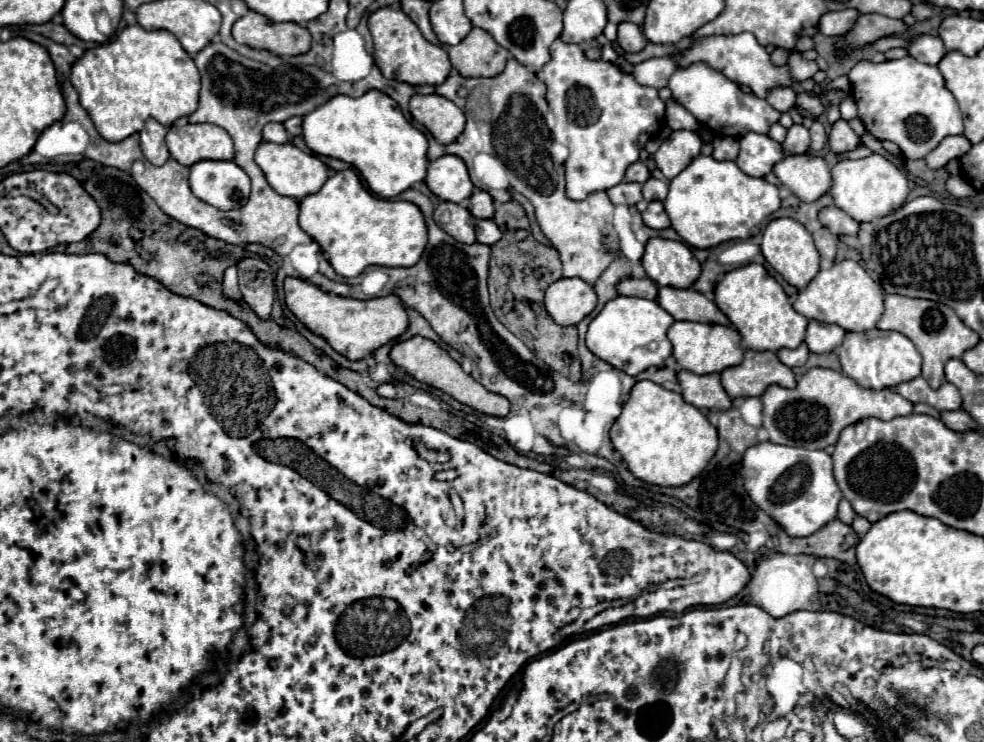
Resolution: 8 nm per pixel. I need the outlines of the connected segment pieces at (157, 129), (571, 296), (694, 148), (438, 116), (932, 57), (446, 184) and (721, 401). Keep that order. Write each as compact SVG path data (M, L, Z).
M148 119L144 129L140 131L140 149L152 165L164 165L170 157L168 147L164 143L166 133L168 133L168 129L164 125L160 125L156 119Z
M564 277L546 289L544 305L560 327L570 327L578 325L596 307L596 293L586 281Z
M674 131L654 153L654 161L666 179L674 179L692 157L700 155L700 149L702 139L694 131Z
M436 93L414 95L410 99L410 113L440 145L452 143L464 131L464 113L452 101Z
M918 35L912 39L908 53L920 61L920 63L928 63L928 65L938 65L942 61L942 57L946 55L944 43L940 41L940 37L932 37L932 35Z
M444 155L432 161L428 165L426 185L440 201L452 203L466 201L474 189L464 161L456 155Z
M678 371L682 397L686 403L700 409L730 409L732 399L720 385L720 375L696 375L690 371Z

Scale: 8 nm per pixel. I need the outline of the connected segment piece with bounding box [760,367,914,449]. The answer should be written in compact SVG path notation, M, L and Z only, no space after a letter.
M822 367L806 371L794 389L770 385L760 395L760 401L764 405L764 429L768 431L770 441L804 449L824 449L828 445L834 445L840 431L860 419L876 417L890 421L900 415L910 415L914 407L908 399L900 397L892 389L864 389L856 385L856 381L852 381L850 377Z

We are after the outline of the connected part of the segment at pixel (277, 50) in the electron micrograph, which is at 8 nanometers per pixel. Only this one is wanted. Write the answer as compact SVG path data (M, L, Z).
M248 11L240 17L232 27L232 35L242 45L266 49L282 57L306 53L312 41L306 27L298 23L272 23L256 11Z

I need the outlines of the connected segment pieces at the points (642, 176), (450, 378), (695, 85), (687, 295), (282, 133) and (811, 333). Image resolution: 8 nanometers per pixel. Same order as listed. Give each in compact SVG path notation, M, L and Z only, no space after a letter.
M640 161L632 163L632 165L626 169L626 177L624 177L626 183L646 183L648 179L650 179L650 171L648 171L648 167L646 167L644 163L640 163Z
M412 337L408 341L396 343L392 347L392 351L390 351L390 359L392 359L392 363L396 367L402 367L416 381L432 385L432 387L448 393L456 401L460 401L460 403L464 403L464 405L468 405L468 407L472 407L472 409L476 409L480 413L494 415L494 417L504 417L510 411L510 403L508 403L506 397L484 389L478 381L474 381L468 373L464 373L462 367L440 345L436 345L434 341L430 341L426 337Z
M690 63L678 67L670 77L668 87L672 89L672 99L684 105L702 125L714 129L718 135L742 137L744 133L768 133L774 123L778 123L780 113L768 105L766 99L758 99L752 93L744 93L736 83L724 77L718 69L712 69L708 63Z
M658 287L658 305L664 307L676 321L698 321L698 323L720 323L730 325L728 317L702 293L694 289Z
M268 123L262 131L262 139L272 141L272 143L288 143L290 141L282 123Z
M810 321L806 329L804 343L812 353L830 353L840 347L846 331L838 325L826 325L818 321Z

